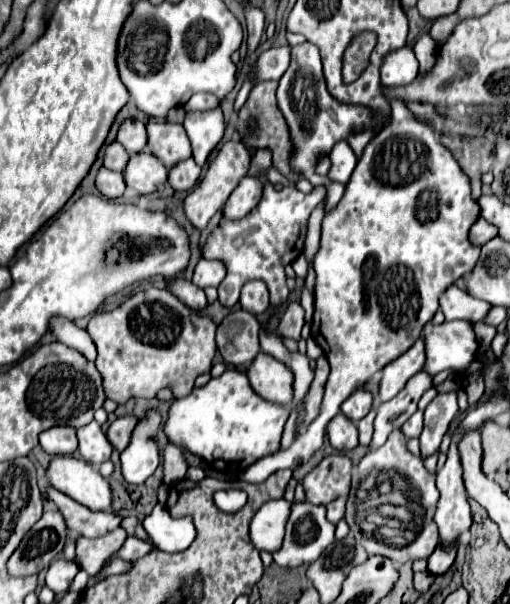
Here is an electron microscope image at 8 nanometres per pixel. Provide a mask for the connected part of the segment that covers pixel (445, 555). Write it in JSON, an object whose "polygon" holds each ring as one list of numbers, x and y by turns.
{"polygon":[[457,542,453,546,449,546,449,550,445,546,437,546,437,550,429,556,429,572,435,576,445,574,451,564,455,562,455,554,457,554]]}

